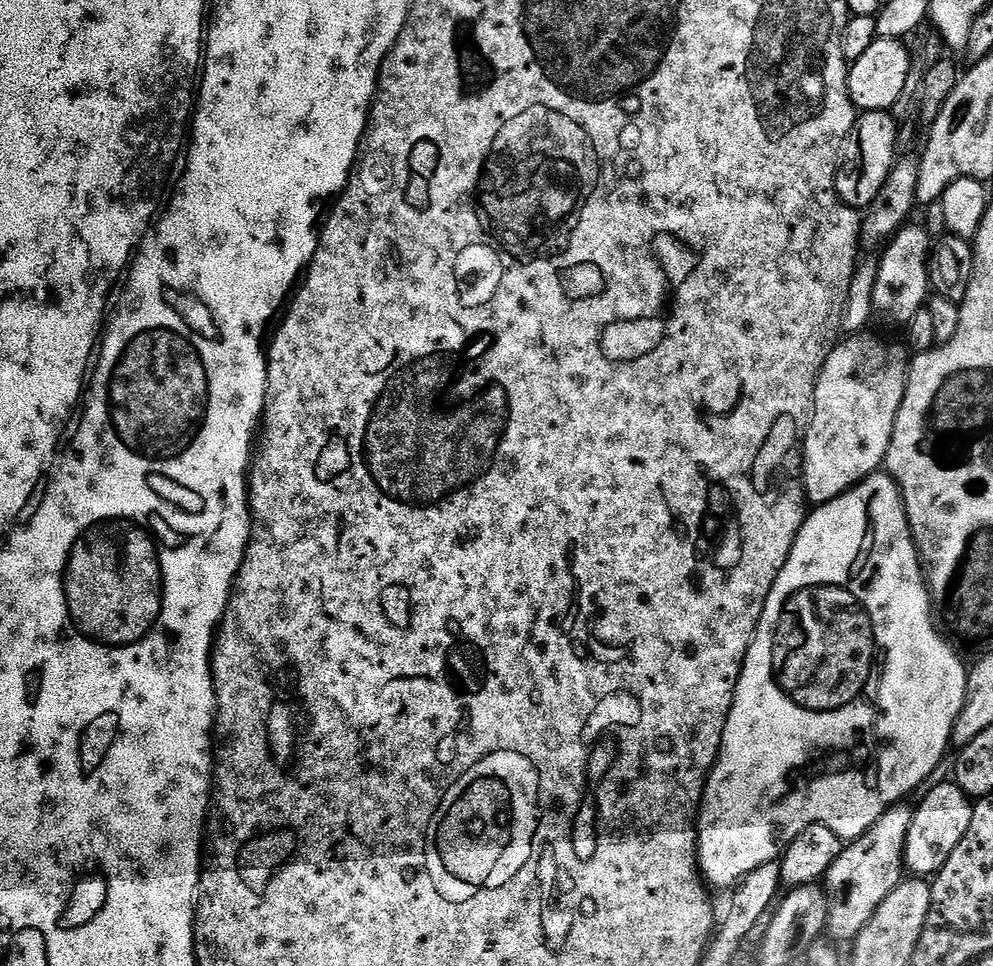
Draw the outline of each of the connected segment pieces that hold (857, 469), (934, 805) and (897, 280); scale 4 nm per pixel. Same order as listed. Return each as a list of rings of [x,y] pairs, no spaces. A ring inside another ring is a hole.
[[[852,334],[843,342],[837,343],[832,349],[831,354],[826,358],[826,362],[820,371],[820,377],[816,383],[816,393],[814,394],[814,402],[812,403],[812,413],[808,421],[807,429],[802,437],[802,452],[804,448],[804,492],[808,495],[809,505],[819,506],[830,502],[834,498],[838,498],[850,488],[856,487],[861,480],[865,480],[870,475],[881,471],[884,459],[888,453],[888,447],[892,441],[892,431],[894,430],[894,422],[898,410],[902,406],[902,398],[904,391],[908,385],[908,364],[906,356],[899,352],[892,344],[883,344],[876,336],[868,336],[869,334]]]
[[[948,782],[934,785],[921,798],[920,805],[915,805],[904,847],[904,866],[913,877],[935,877],[946,858],[954,854],[954,846],[958,846],[966,830],[970,830],[970,822],[974,815],[972,804],[973,801],[955,782]]]
[[[906,224],[894,234],[883,249],[879,266],[876,266],[872,308],[875,317],[892,324],[906,326],[930,294],[930,257],[932,238],[920,226]]]

